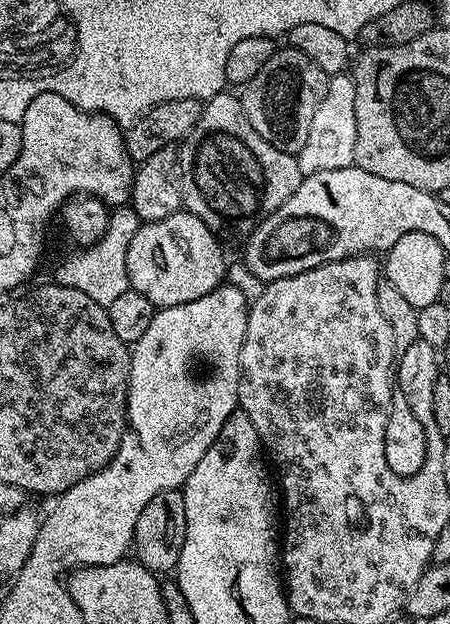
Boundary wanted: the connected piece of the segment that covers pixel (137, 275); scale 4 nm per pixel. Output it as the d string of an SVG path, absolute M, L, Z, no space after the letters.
M184 209L154 223L142 222L127 249L130 288L143 293L154 308L160 309L190 303L222 286L225 255L213 231L210 224Z

